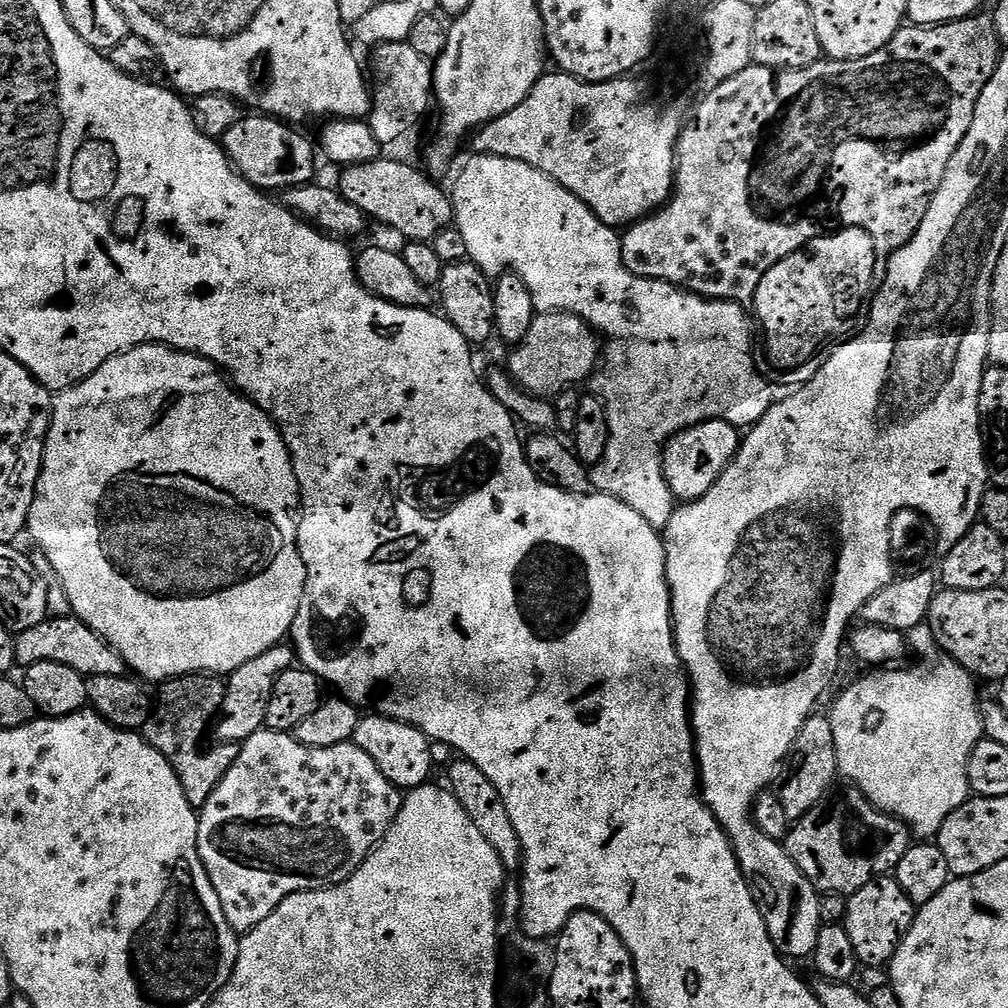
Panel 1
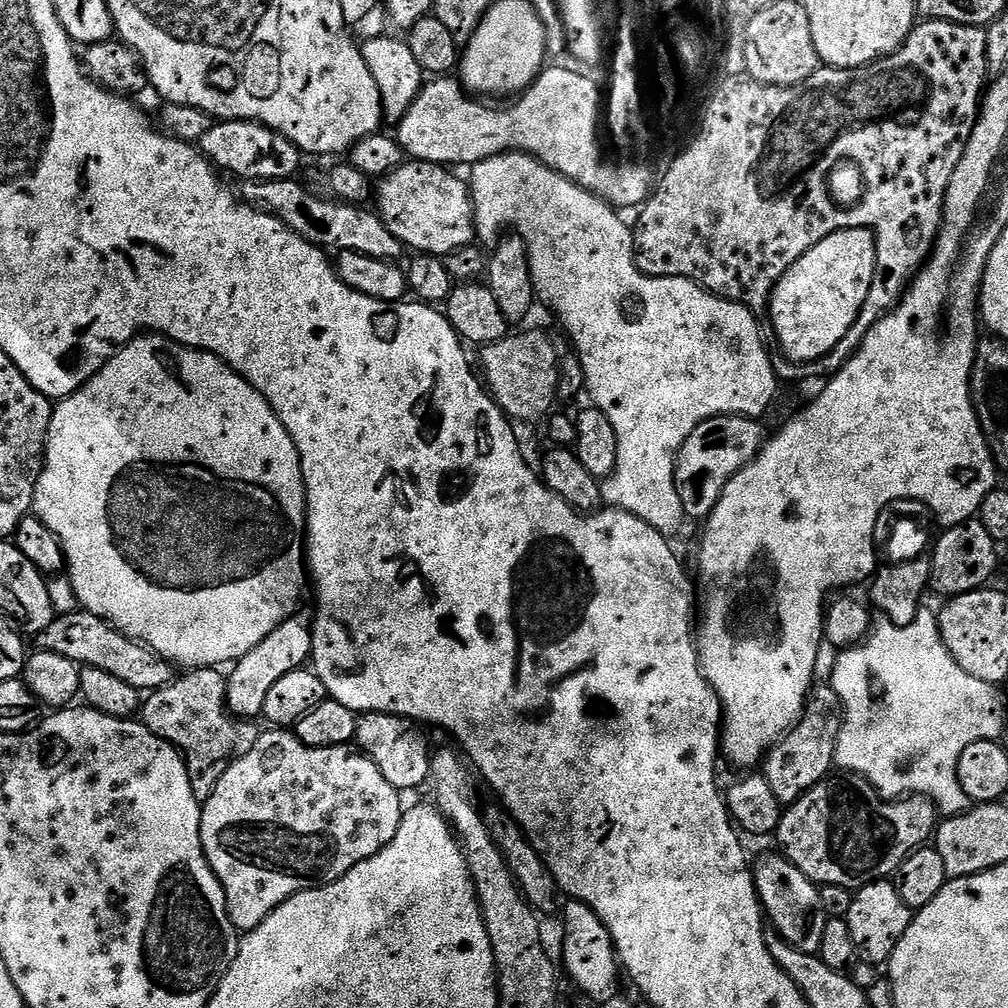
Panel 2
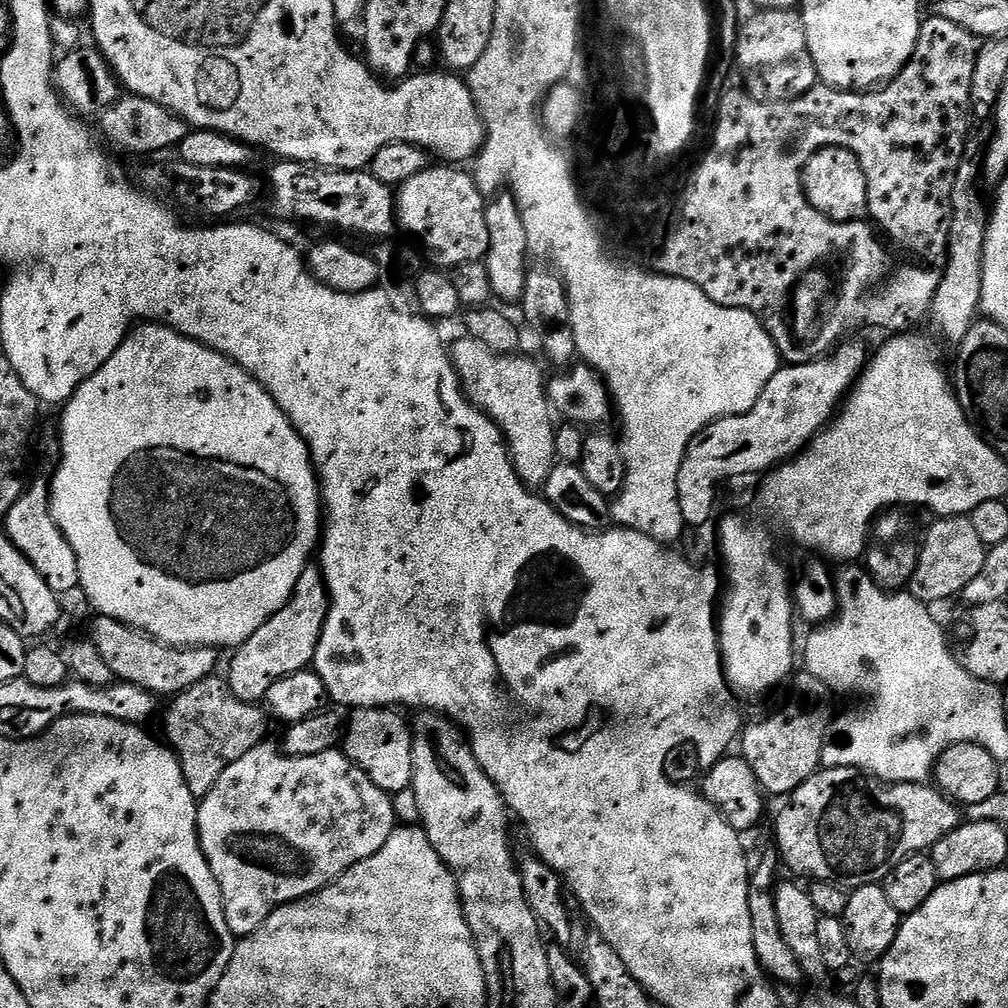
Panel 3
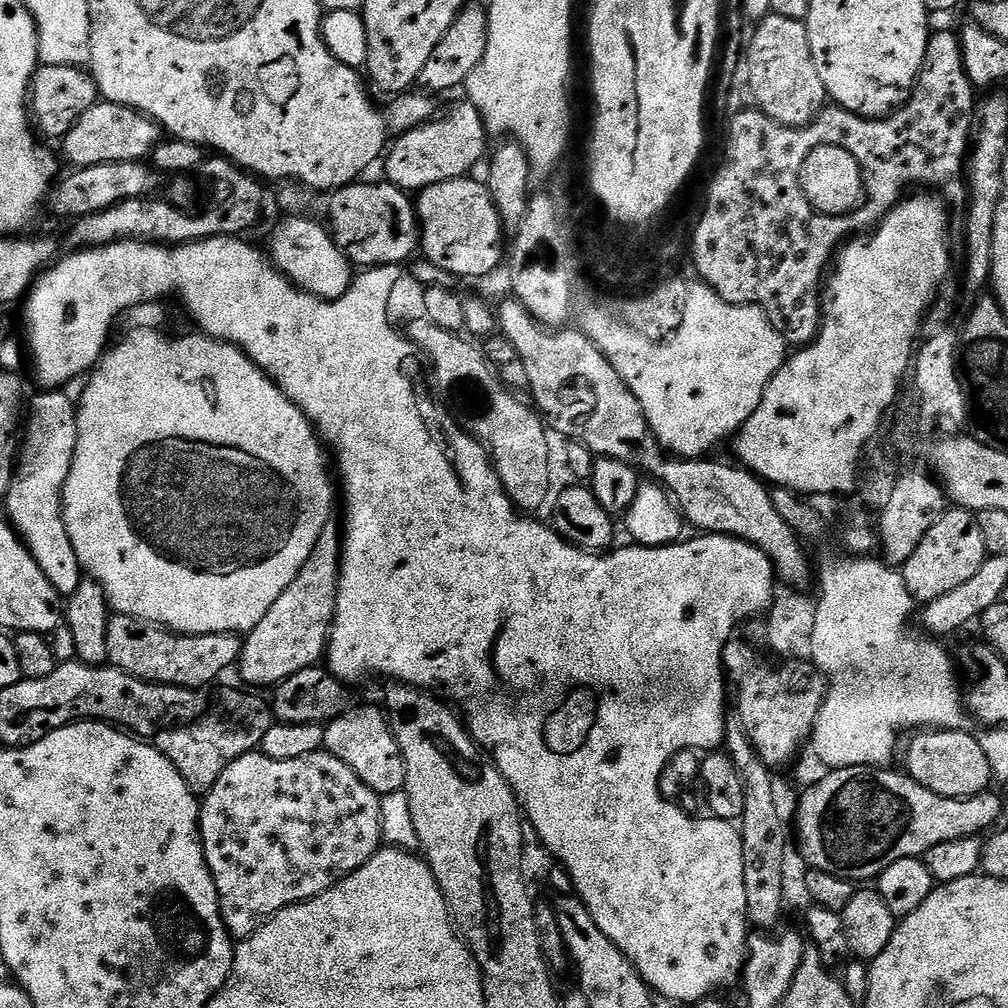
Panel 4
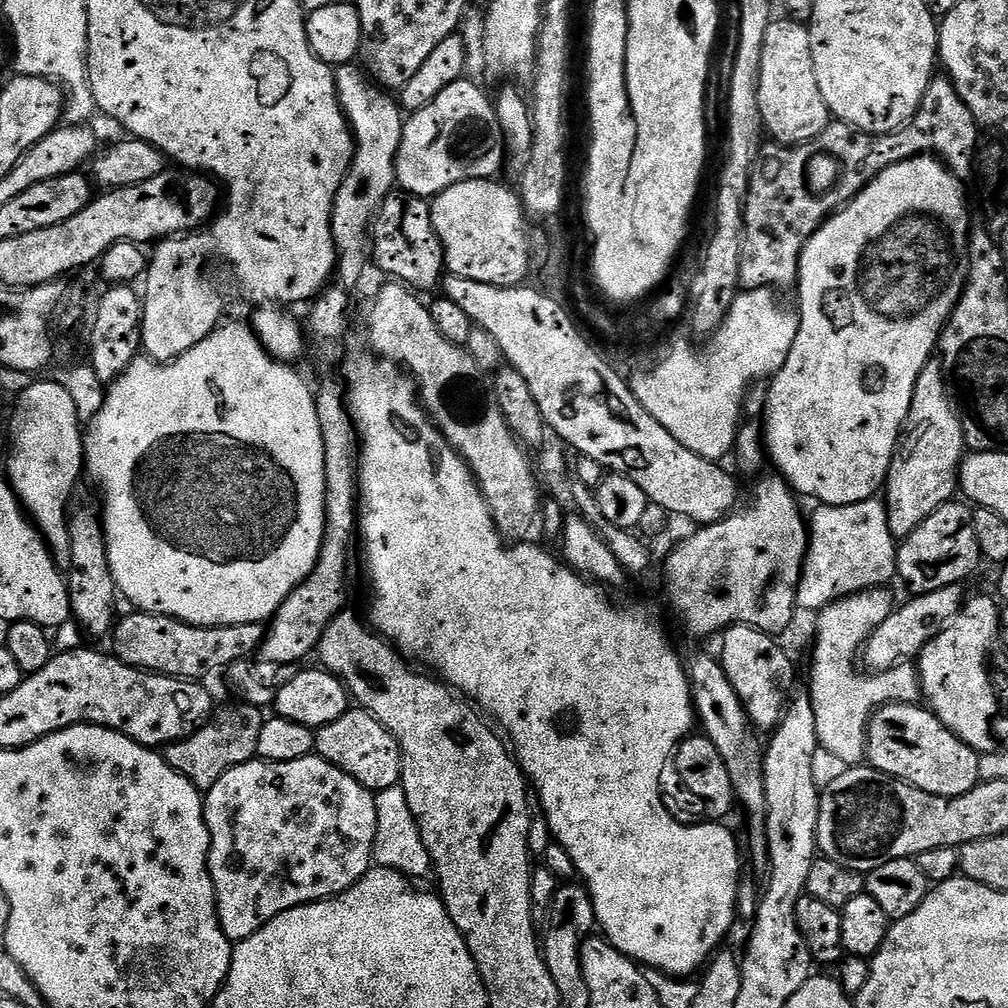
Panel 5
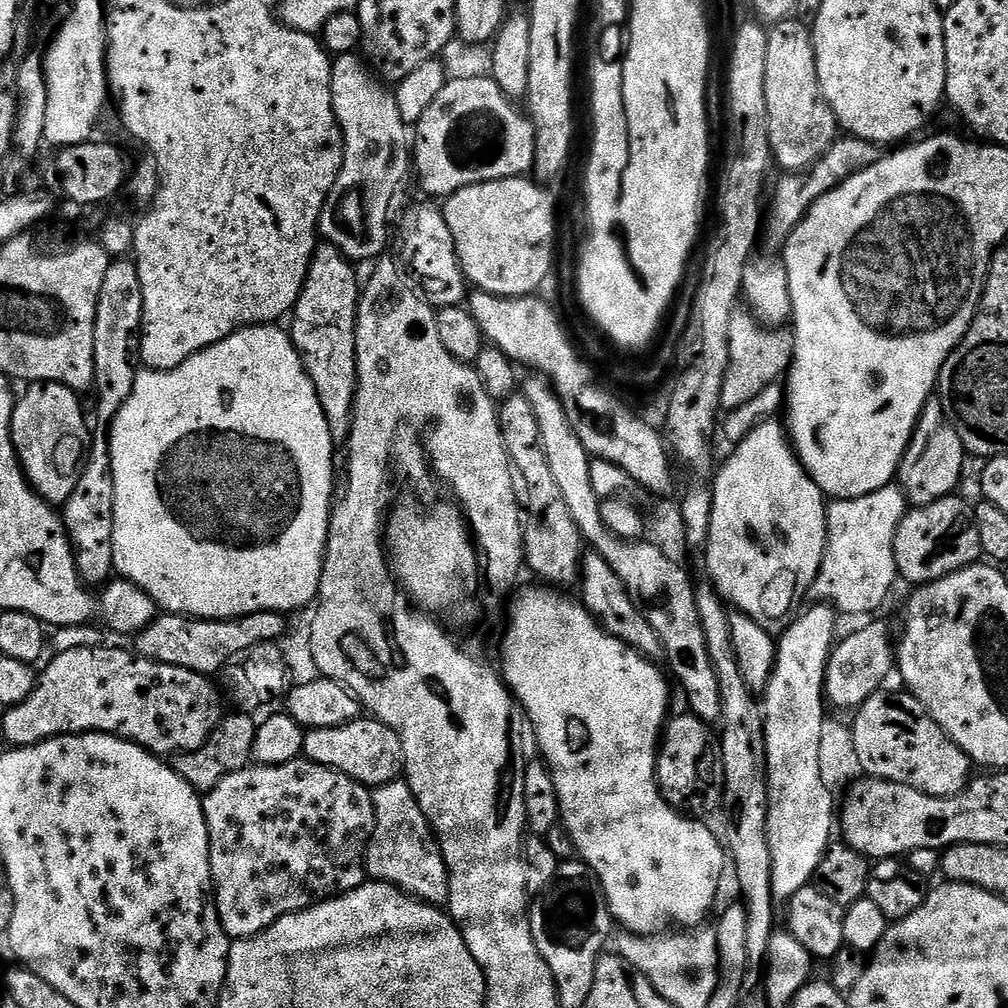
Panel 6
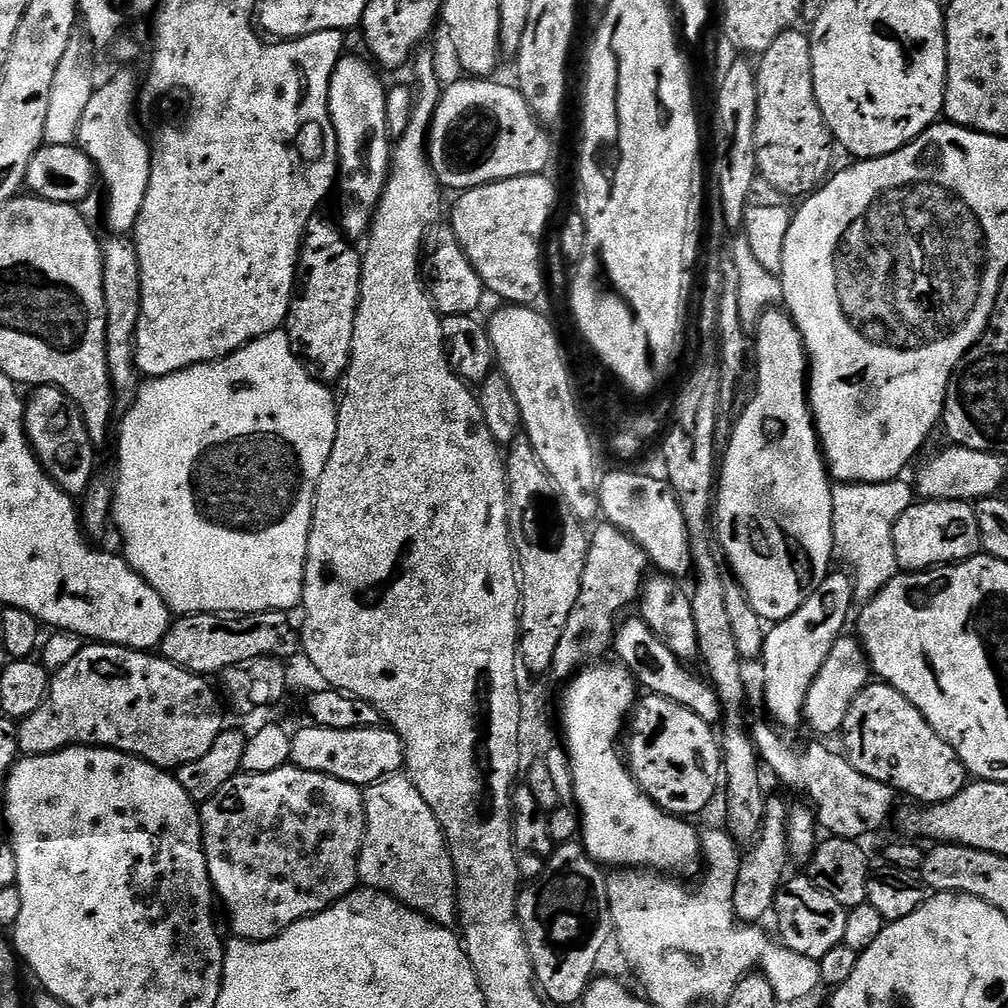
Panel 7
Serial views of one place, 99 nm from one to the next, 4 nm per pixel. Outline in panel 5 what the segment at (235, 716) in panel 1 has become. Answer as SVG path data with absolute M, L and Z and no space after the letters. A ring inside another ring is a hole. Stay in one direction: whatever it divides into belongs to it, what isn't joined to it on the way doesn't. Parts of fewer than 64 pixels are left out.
M324 380L315 385L318 430L322 430L324 443L324 537L314 570L289 594L276 611L264 633L258 652L263 659L272 663L299 665L308 655L315 653L326 626L335 616L345 611L344 595L348 592L348 547L358 536L358 477L360 475L360 437L348 406L345 385L336 380Z

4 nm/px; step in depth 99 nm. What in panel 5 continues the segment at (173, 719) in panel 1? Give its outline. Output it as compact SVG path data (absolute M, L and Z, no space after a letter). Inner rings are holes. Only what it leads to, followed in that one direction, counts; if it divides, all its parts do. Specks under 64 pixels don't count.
M229 702L215 709L208 721L201 728L190 733L185 740L175 740L163 749L164 760L182 778L189 780L193 786L207 790L234 766L257 759L258 734L262 734L266 716L259 707L241 702Z

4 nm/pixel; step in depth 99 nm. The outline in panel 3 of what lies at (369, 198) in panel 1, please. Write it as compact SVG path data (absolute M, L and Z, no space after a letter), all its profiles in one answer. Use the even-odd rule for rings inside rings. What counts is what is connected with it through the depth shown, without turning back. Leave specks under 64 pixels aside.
M429 166L399 185L395 193L396 218L401 229L417 236L419 243L432 251L441 269L451 270L460 264L483 261L490 246L490 230L486 226L486 196L475 179L459 172L459 167L440 167L444 168Z

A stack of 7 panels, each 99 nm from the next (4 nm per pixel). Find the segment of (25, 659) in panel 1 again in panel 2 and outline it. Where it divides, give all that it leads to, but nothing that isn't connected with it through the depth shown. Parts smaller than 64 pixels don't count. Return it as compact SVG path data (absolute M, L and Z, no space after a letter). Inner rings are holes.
M83 610L57 615L34 638L34 644L41 652L62 654L62 658L70 658L70 662L94 670L106 670L106 674L114 674L122 682L143 690L145 693L169 684L174 678L174 665L163 660L154 650L144 644L131 640L126 634L107 624L102 618Z

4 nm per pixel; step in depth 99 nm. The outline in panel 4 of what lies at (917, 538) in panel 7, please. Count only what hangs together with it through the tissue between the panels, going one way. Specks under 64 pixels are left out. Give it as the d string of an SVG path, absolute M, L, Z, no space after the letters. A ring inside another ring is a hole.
M949 507L940 515L938 522L926 530L926 538L918 542L918 550L914 550L914 554L910 554L910 558L903 564L906 590L913 601L921 605L929 604L934 598L942 598L942 594L950 594L950 590L967 582L987 556L988 551L982 542L982 530L978 530L976 516L967 508Z

